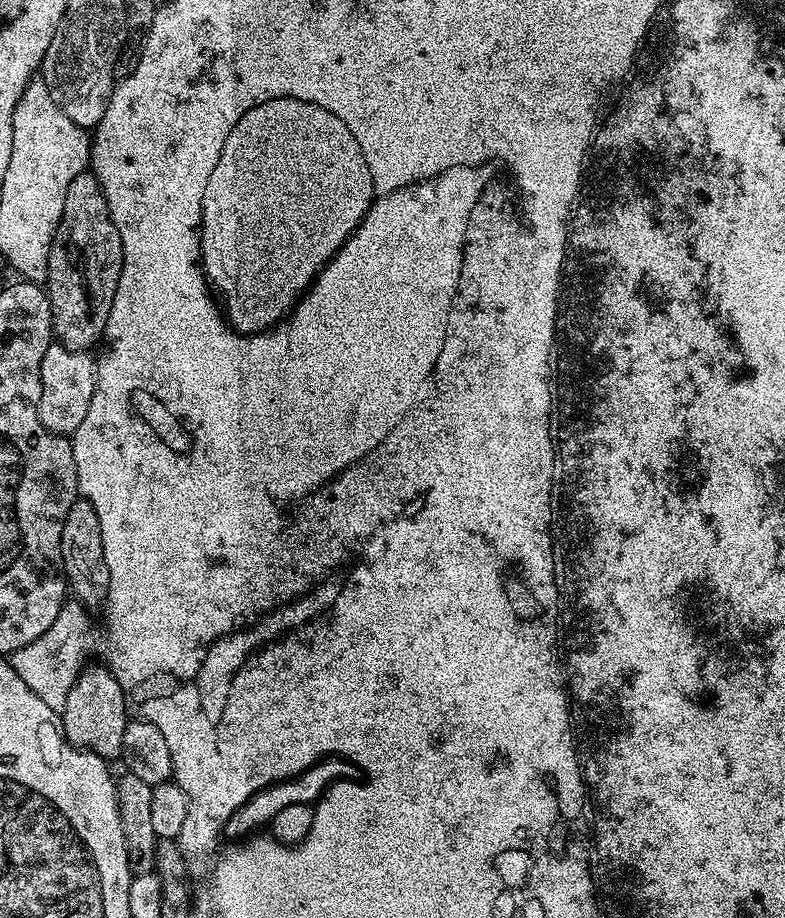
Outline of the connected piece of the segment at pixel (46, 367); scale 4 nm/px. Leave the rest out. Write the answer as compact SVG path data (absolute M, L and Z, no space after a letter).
M58 342L48 347L46 354L42 354L42 366L40 367L40 397L38 398L38 418L46 430L50 430L59 436L71 437L73 432L82 426L86 419L86 410L90 410L90 398L94 398L94 386L96 385L97 361L88 357L87 351L75 352Z

